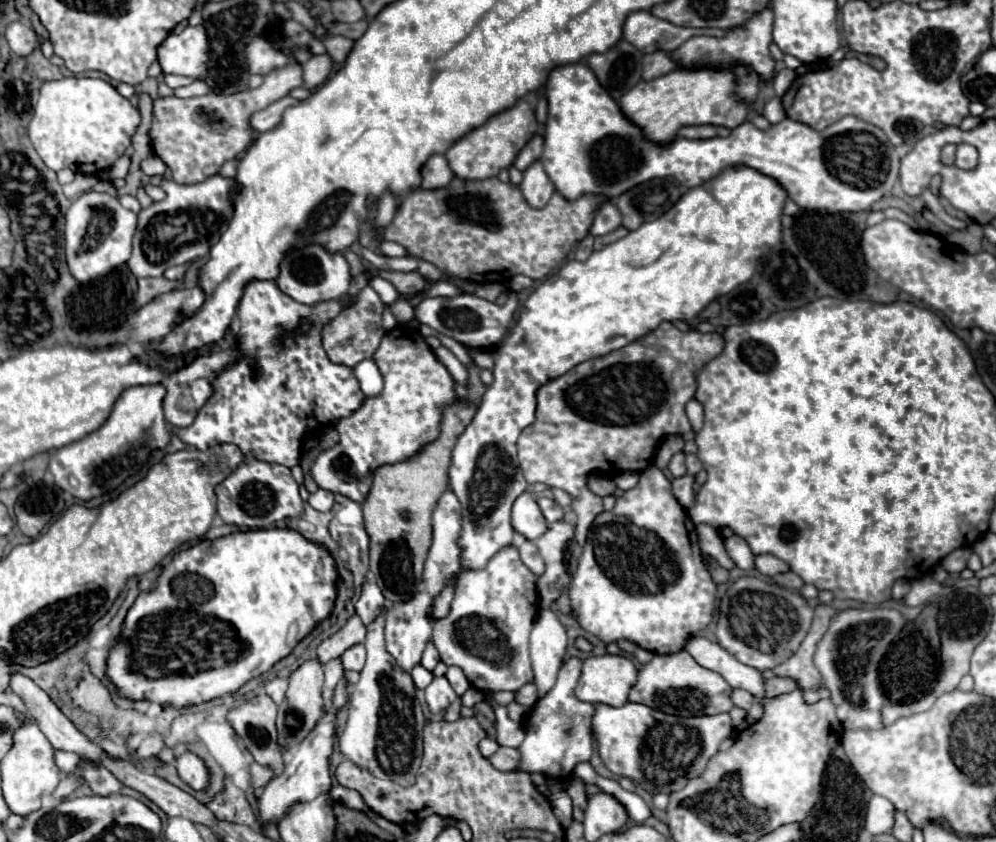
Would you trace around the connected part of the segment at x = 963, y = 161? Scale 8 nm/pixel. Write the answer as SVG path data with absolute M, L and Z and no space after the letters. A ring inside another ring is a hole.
M967 143L957 145L955 165L959 169L975 169L977 167L977 161L979 161L979 153L977 153L977 149L973 145L967 145Z

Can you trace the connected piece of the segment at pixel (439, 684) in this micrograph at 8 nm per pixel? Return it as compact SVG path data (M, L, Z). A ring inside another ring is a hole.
M435 677L433 683L425 689L425 701L431 713L445 711L455 701L455 697L457 695L445 677Z

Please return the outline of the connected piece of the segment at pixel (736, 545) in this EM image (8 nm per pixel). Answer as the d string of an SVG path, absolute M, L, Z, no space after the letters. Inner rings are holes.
M731 535L731 537L723 537L723 545L729 553L729 557L733 559L733 563L739 567L739 569L753 569L753 561L755 561L755 555L751 553L749 545L745 539L741 539L739 535Z

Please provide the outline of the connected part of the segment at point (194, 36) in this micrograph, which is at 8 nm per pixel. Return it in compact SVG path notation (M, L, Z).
M201 25L185 27L181 33L171 33L159 45L159 63L163 73L199 79L201 73L205 73L207 61L209 41Z

